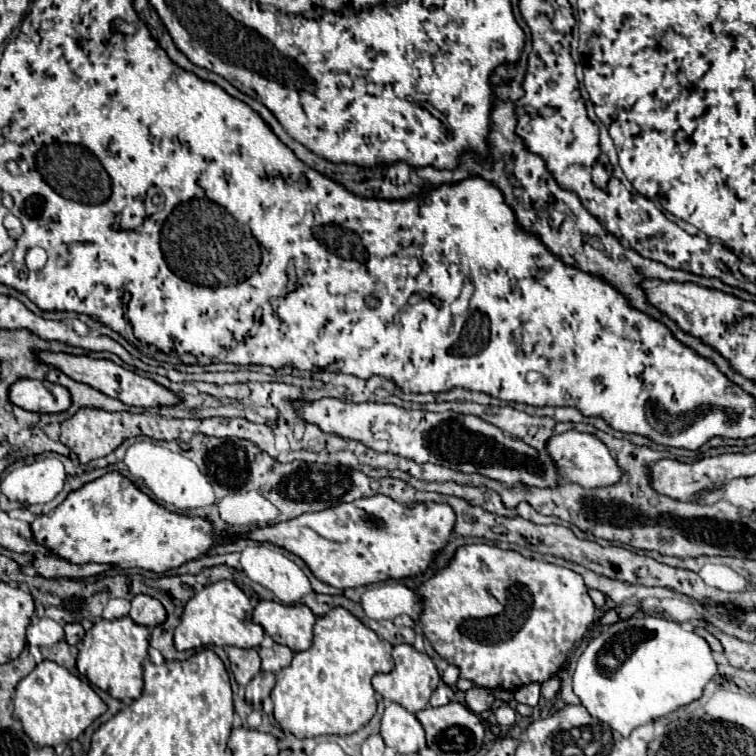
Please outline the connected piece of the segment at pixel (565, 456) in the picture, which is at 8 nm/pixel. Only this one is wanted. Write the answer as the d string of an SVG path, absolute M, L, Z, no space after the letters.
M567 431L561 435L553 435L547 441L547 451L555 459L561 477L579 483L581 487L609 487L623 479L623 471L617 465L611 451L601 443L595 435L579 433L579 431Z

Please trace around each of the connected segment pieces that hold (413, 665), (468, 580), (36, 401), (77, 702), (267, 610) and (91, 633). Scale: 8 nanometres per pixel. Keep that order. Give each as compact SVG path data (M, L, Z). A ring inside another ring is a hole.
M397 645L397 647L393 647L393 661L395 661L395 669L391 673L379 673L373 677L375 691L379 695L383 695L383 699L395 701L411 713L425 709L431 693L437 689L437 683L441 681L431 657L427 653L419 653L411 645Z
M461 545L449 565L433 573L425 583L413 585L421 599L421 615L417 625L431 641L433 649L449 663L459 667L459 677L469 679L477 687L513 691L527 683L543 683L551 679L567 661L577 639L595 621L596 607L583 587L583 577L571 569L535 561L515 551L503 551L495 545Z
M21 379L13 383L9 389L9 397L21 409L37 413L63 413L73 403L69 389L59 385L59 399L57 399L53 391L45 385L45 381L33 381L33 379Z
M41 661L25 679L19 681L15 693L15 715L21 719L23 731L37 747L57 747L59 743L77 739L105 711L107 705L89 683L71 675L65 667L53 661Z
M259 601L253 611L253 621L265 629L265 633L293 653L307 651L313 641L313 611L303 605L285 605L277 601Z
M121 617L115 621L97 621L87 631L79 647L77 669L95 687L107 691L111 697L119 701L137 699L143 691L143 659L147 657L147 647L149 629L133 623L131 617Z

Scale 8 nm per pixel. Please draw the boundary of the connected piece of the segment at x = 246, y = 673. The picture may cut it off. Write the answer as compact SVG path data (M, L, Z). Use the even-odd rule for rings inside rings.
M227 647L227 657L231 661L231 671L239 687L245 687L259 671L261 671L261 659L257 655L257 649L239 649L239 647Z

